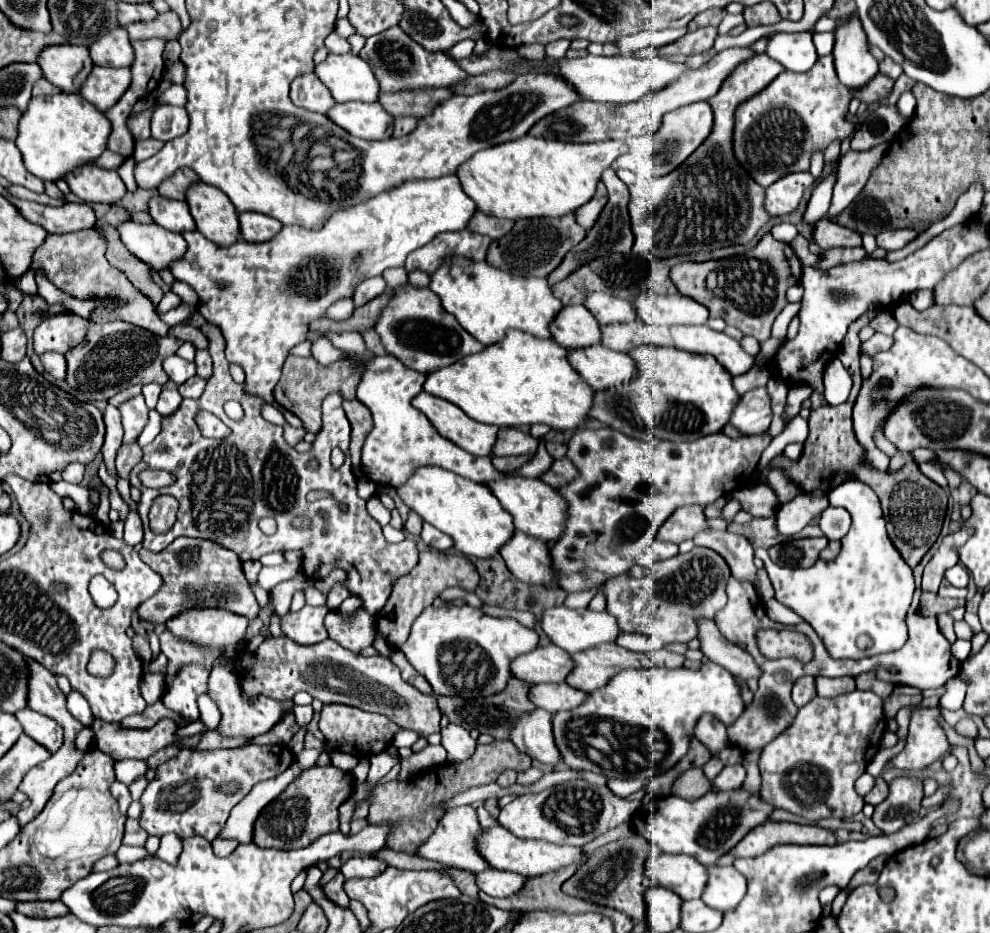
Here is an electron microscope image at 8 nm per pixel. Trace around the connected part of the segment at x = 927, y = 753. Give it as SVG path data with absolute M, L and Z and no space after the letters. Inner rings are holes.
M919 708L911 716L905 748L889 762L889 766L905 770L923 770L949 752L949 742L939 726L939 708Z

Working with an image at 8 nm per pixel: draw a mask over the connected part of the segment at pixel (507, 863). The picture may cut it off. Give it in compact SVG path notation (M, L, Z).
M493 826L493 828L481 830L481 834L475 836L475 840L477 840L477 852L483 856L483 860L489 866L493 866L497 870L517 872L525 878L541 876L541 874L559 870L567 864L581 860L581 848L559 846L559 844L551 844L551 842L543 842L543 840L521 840L521 838L513 836L509 830L505 830L503 826Z

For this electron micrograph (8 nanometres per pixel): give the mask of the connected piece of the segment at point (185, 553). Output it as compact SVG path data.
M177 538L163 552L153 554L149 550L139 550L139 556L151 570L163 578L163 586L155 596L139 606L141 620L153 624L165 624L171 616L189 608L225 608L245 618L255 618L259 614L259 604L249 588L245 574L241 572L241 562L235 552L219 546L211 540L197 538Z

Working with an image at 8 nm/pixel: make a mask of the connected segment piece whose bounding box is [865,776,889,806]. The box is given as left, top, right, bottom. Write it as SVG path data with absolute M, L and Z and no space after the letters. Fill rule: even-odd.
M879 776L879 778L875 780L873 790L865 796L865 802L867 802L867 804L873 804L873 806L877 806L879 802L883 802L883 800L887 798L887 792L889 792L889 786L887 786L887 782Z

